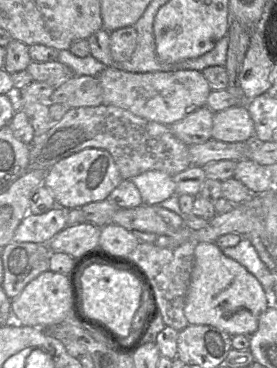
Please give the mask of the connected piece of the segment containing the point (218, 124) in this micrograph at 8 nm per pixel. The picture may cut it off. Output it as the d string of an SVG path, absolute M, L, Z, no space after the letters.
M246 104L214 113L212 138L223 142L246 142L254 139L254 123Z

